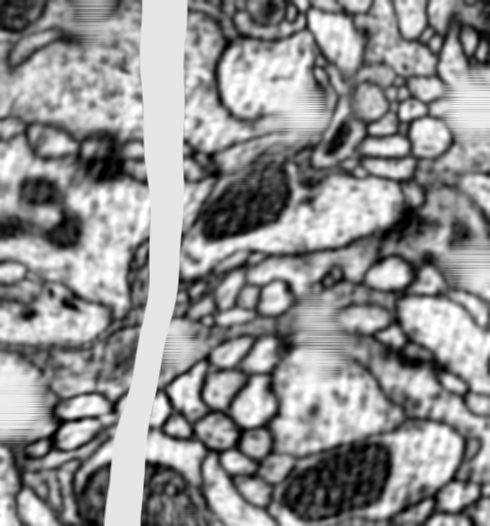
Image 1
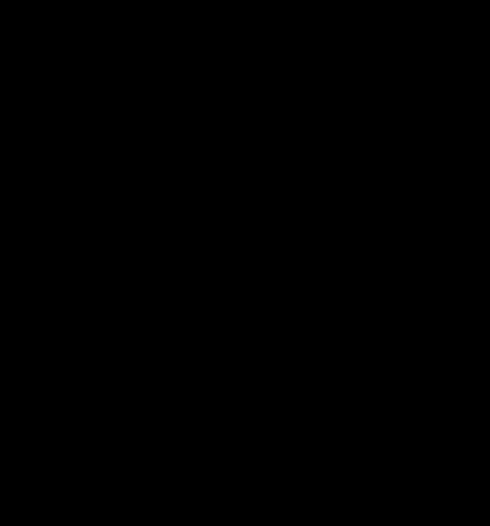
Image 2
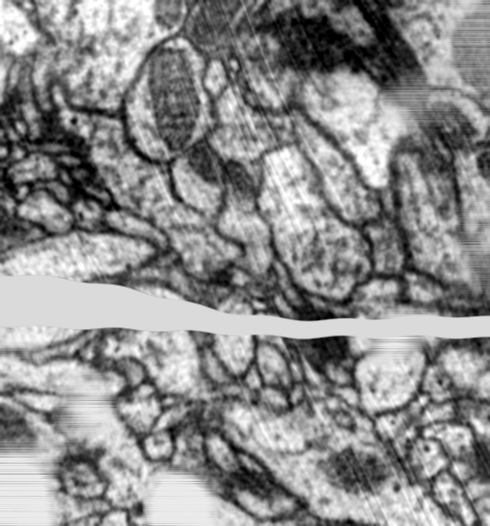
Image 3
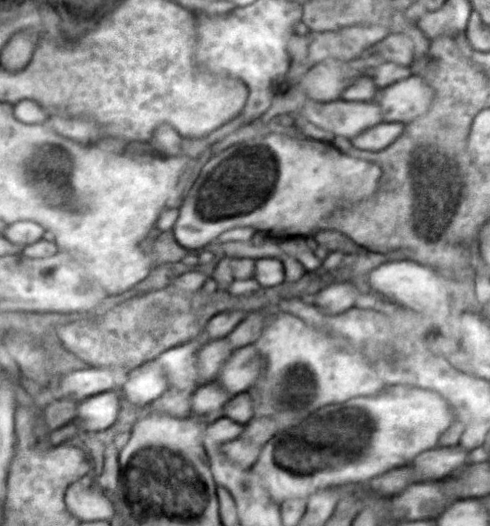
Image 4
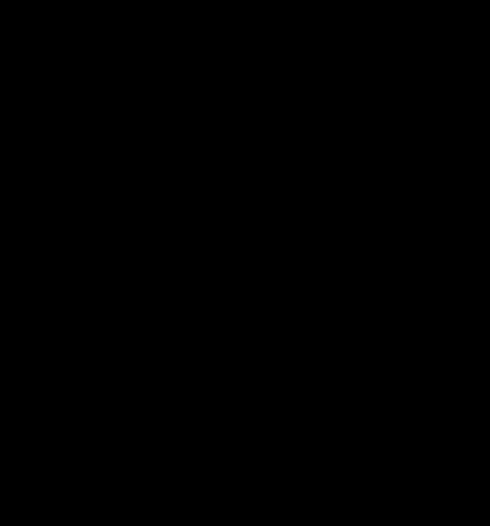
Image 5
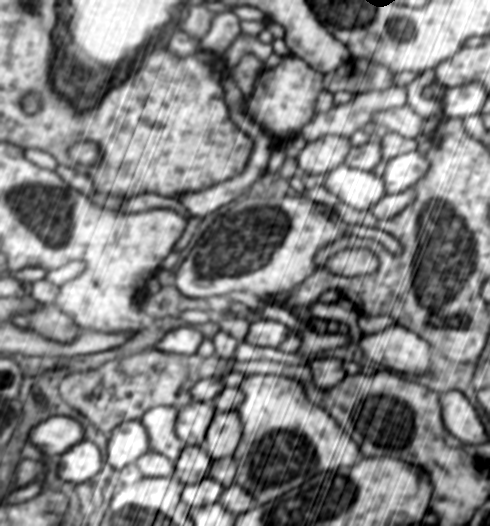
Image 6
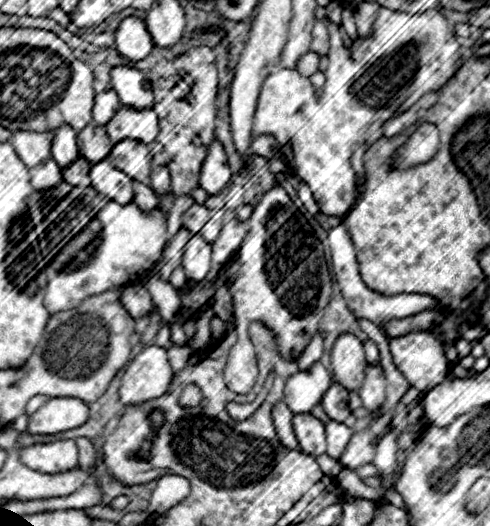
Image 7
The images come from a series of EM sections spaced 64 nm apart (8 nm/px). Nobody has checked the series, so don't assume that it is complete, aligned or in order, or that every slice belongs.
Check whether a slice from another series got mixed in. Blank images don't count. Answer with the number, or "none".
3

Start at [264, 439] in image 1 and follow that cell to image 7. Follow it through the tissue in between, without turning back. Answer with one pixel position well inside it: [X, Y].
[76, 174]

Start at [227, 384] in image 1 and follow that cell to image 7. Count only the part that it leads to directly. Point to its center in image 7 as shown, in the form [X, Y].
[131, 157]

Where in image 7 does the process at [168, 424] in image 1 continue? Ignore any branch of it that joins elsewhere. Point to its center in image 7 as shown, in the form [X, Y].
[105, 102]

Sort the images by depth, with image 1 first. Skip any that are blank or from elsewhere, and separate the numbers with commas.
1, 4, 6, 7

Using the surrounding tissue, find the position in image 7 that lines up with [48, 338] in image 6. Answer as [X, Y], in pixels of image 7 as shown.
[259, 51]

